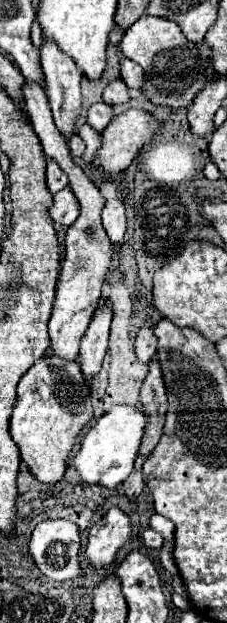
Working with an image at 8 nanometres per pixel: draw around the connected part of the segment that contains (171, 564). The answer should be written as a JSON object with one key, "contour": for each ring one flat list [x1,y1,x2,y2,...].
{"contour":[[167,543,167,545,161,549,161,563,163,563,163,567,165,567,171,575,177,575,179,571,177,571,177,565,175,565,175,561,173,561,171,551,173,551,173,543]]}

